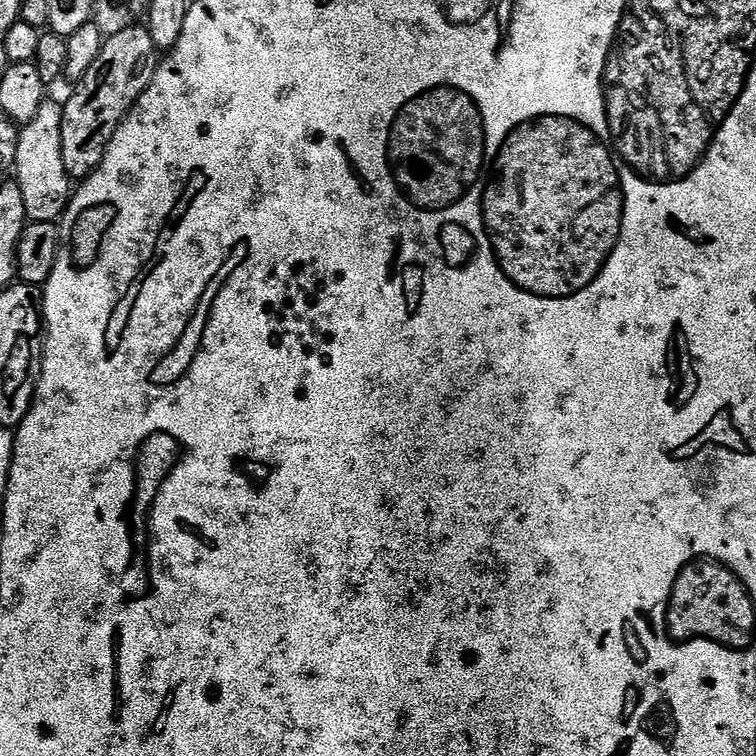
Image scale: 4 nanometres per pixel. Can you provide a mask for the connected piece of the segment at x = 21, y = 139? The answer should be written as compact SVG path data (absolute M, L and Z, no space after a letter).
M52 98L45 99L34 118L17 133L12 170L14 181L22 194L25 214L31 223L55 223L63 215L71 197L72 182L65 170L65 163L62 162L62 116L63 105L59 101L52 101Z

